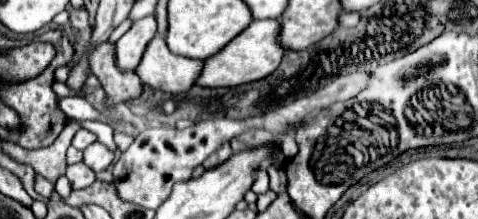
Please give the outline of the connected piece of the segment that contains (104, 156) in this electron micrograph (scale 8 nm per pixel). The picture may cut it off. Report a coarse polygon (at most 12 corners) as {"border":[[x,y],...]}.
{"border":[[102,142],[84,150],[83,162],[95,173],[108,169],[114,152]]}

